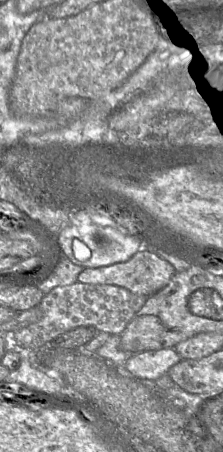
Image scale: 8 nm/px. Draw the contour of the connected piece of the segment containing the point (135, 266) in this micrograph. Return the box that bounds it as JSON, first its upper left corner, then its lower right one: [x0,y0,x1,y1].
[77,250,176,296]

